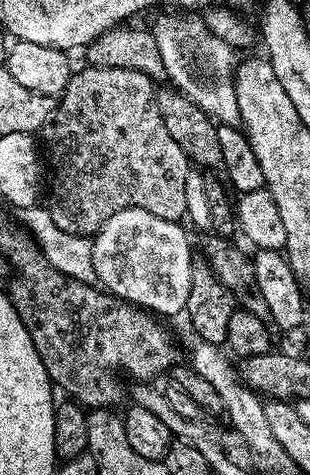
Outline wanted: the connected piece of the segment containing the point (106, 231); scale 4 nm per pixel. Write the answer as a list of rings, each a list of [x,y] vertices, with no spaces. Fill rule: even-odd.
[[[134,206],[109,216],[93,235],[92,268],[98,285],[116,298],[154,315],[179,314],[187,309],[191,283],[191,242],[179,222],[161,220]]]

